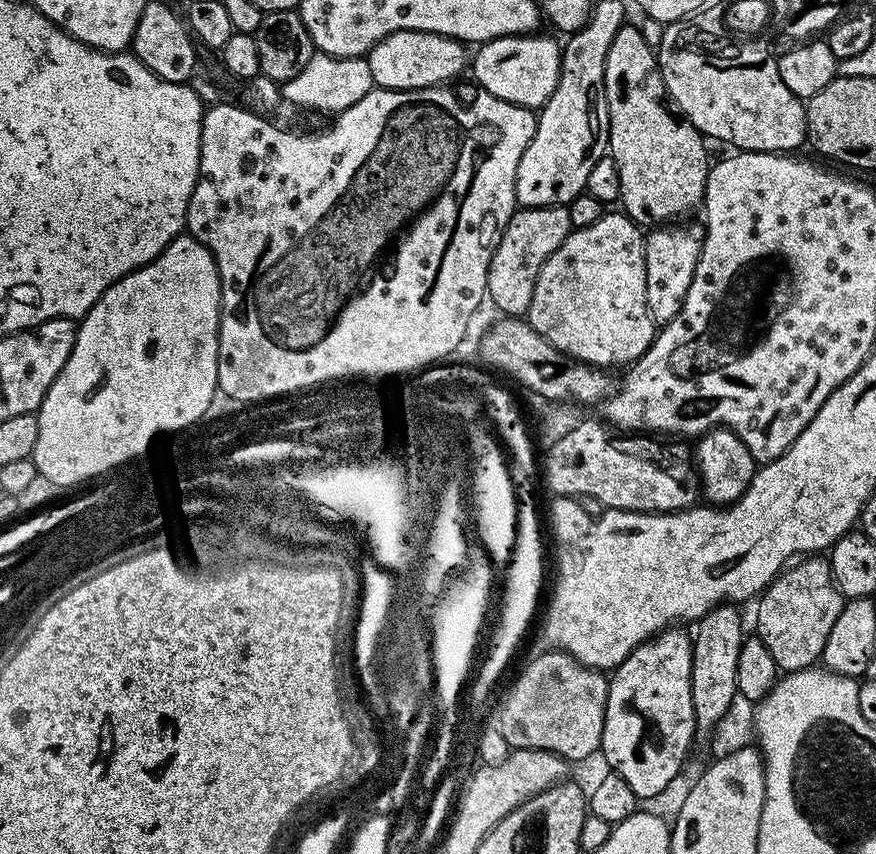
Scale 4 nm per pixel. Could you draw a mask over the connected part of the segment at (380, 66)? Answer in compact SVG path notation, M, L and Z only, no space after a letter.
M395 32L385 40L379 40L367 53L366 59L375 87L393 90L435 88L445 82L455 81L455 76L466 68L464 48L461 41L451 36L439 36L433 32Z

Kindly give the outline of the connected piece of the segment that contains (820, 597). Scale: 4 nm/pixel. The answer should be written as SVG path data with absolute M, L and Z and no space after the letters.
M820 554L791 563L767 585L756 602L760 620L756 636L764 641L781 673L811 668L821 659L831 627L845 601L832 579L829 559Z

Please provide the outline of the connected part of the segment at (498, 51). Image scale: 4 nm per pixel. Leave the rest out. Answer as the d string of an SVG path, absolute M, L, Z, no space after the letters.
M521 34L503 36L479 45L476 61L470 68L476 71L475 83L485 88L494 98L516 104L519 108L539 110L554 94L560 77L561 45L555 44L548 36Z

